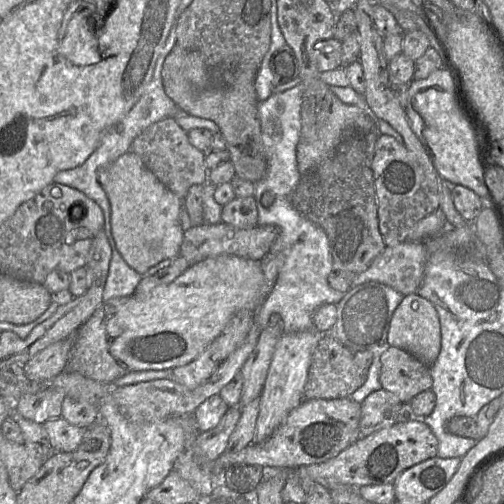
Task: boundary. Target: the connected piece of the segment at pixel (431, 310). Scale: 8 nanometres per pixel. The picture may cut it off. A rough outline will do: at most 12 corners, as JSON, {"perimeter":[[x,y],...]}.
{"perimeter":[[405,295],[387,341],[431,367],[441,349],[434,305]]}

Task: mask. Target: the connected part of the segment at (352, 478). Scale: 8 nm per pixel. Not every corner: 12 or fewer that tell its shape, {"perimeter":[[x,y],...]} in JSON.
{"perimeter":[[423,419],[359,438],[328,461],[286,470],[324,485],[393,484],[437,456]]}

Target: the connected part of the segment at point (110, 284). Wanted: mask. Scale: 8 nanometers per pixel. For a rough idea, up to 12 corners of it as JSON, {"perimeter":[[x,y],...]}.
{"perimeter":[[111,223],[103,229],[111,259],[103,300],[131,296],[142,275],[118,252]]}

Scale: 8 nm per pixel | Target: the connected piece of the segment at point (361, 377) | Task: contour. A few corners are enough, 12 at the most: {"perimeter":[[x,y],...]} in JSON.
{"perimeter":[[331,333],[312,352],[303,398],[351,398],[368,371]]}

